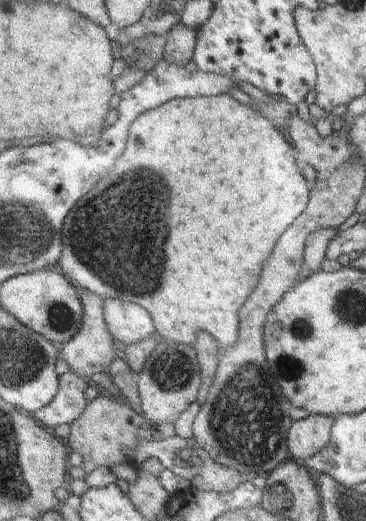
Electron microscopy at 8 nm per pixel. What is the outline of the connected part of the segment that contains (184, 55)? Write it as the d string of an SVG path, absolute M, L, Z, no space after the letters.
M183 21L170 31L164 56L170 63L186 67L193 61L198 45L197 30L188 27Z

